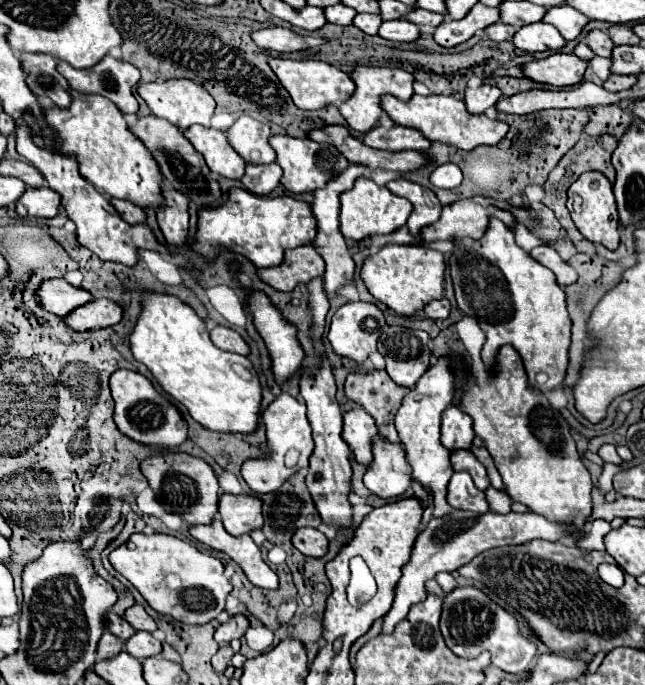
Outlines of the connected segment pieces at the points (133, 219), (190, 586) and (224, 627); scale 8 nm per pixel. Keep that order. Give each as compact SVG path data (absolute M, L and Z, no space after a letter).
M110 199L110 203L118 209L118 213L128 221L128 223L144 223L146 221L146 215L140 207L134 207L132 203L126 203L126 201L120 201L120 199Z
M134 533L110 553L110 563L140 591L154 611L188 625L206 625L216 619L224 611L226 595L232 591L220 559L200 553L194 545L172 535Z
M232 615L226 623L222 623L216 633L214 633L214 639L218 645L226 645L230 643L232 639L242 639L246 629L250 627L250 621L246 615Z

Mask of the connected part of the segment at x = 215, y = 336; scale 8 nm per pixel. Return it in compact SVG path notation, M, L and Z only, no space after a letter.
M216 325L212 331L210 331L210 339L216 347L224 349L224 351L232 351L232 353L238 353L238 355L248 355L250 353L250 347L248 343L230 327L224 327L224 325Z

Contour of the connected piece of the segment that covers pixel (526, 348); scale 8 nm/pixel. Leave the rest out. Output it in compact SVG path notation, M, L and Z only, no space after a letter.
M490 217L488 229L480 239L454 239L454 251L450 257L450 275L456 291L456 301L462 313L476 317L482 331L486 333L486 343L482 349L482 361L486 369L492 369L496 353L502 345L512 345L526 367L530 385L536 391L556 389L564 383L566 369L568 369L568 347L570 347L570 327L572 321L566 311L564 291L558 285L554 273L540 265L530 253L516 245L514 233L496 217Z

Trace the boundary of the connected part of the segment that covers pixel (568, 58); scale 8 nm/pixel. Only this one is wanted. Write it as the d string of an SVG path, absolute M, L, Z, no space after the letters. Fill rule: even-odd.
M552 53L544 59L536 59L536 61L522 65L522 73L526 79L532 79L542 85L572 87L584 79L586 67L588 63L578 59L576 55Z

